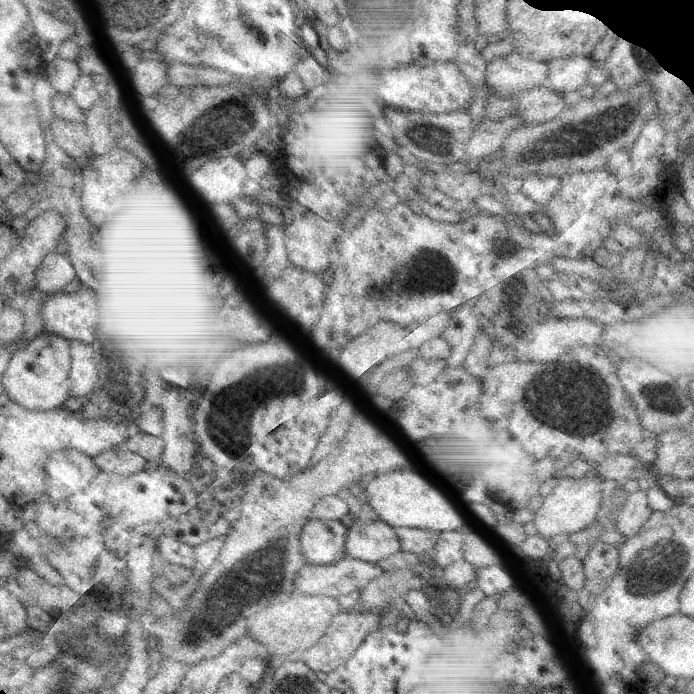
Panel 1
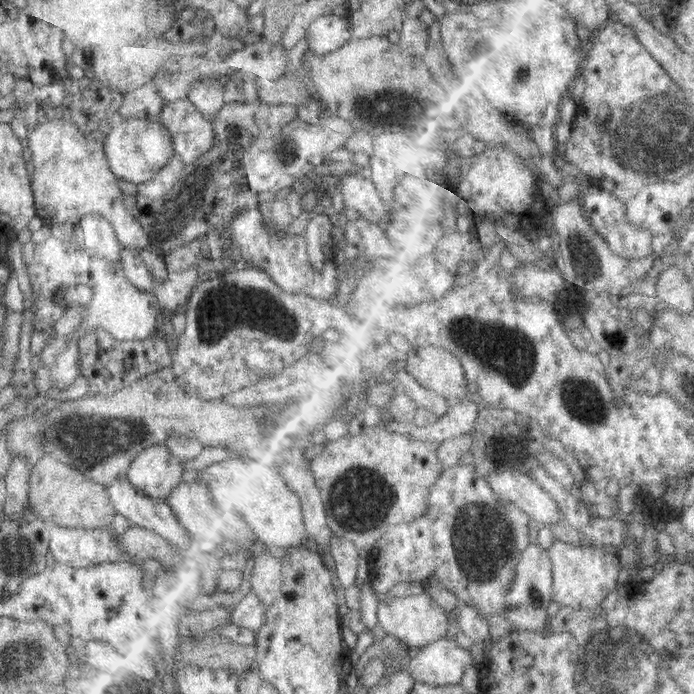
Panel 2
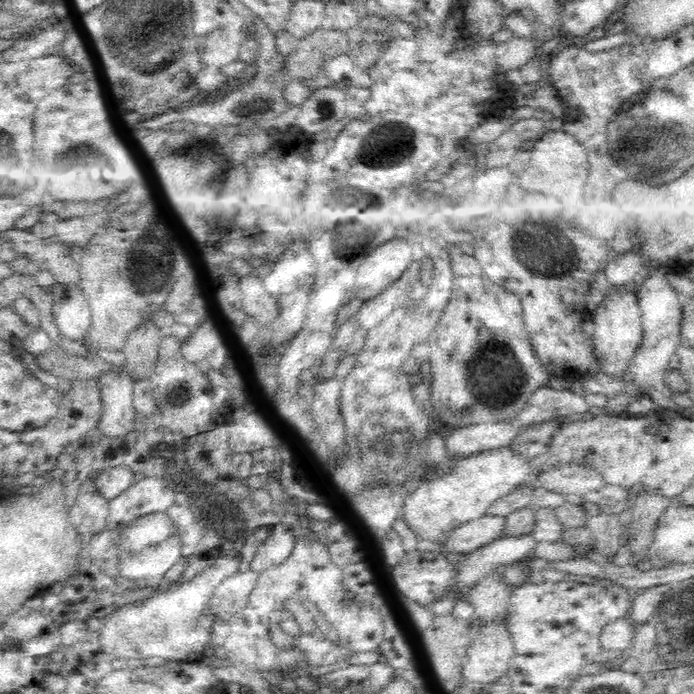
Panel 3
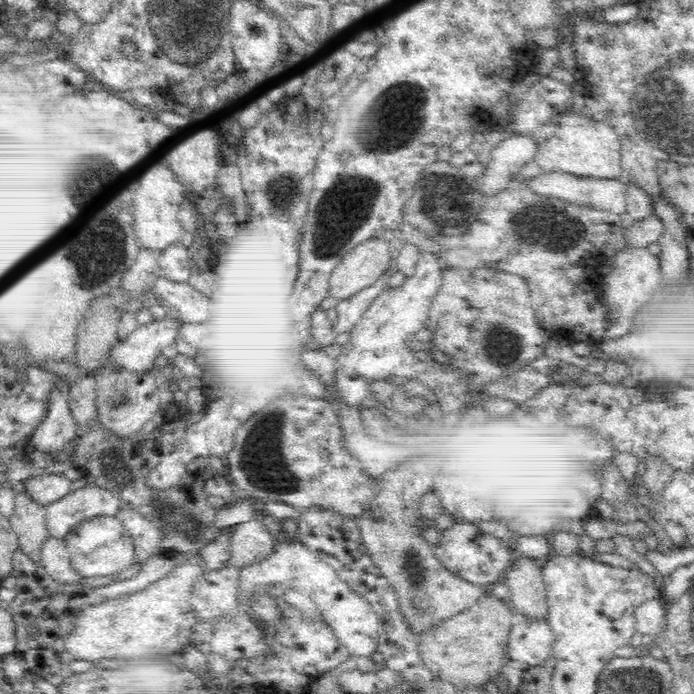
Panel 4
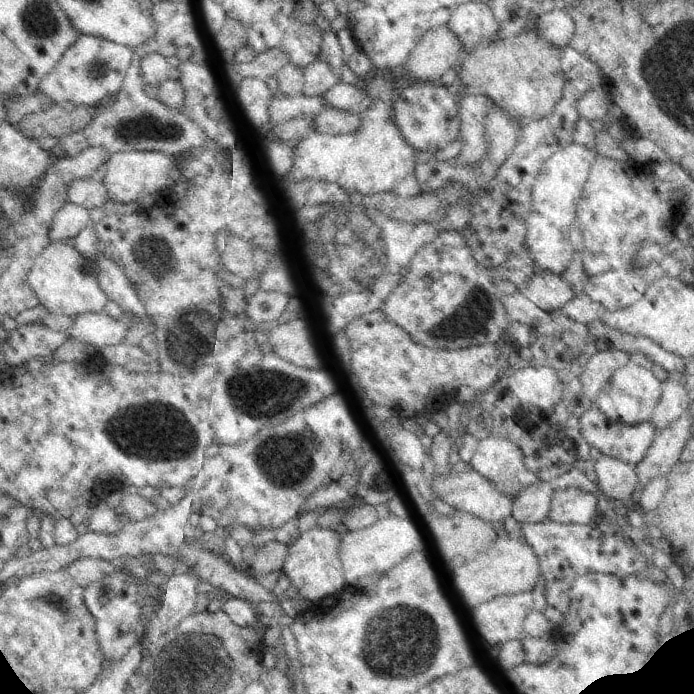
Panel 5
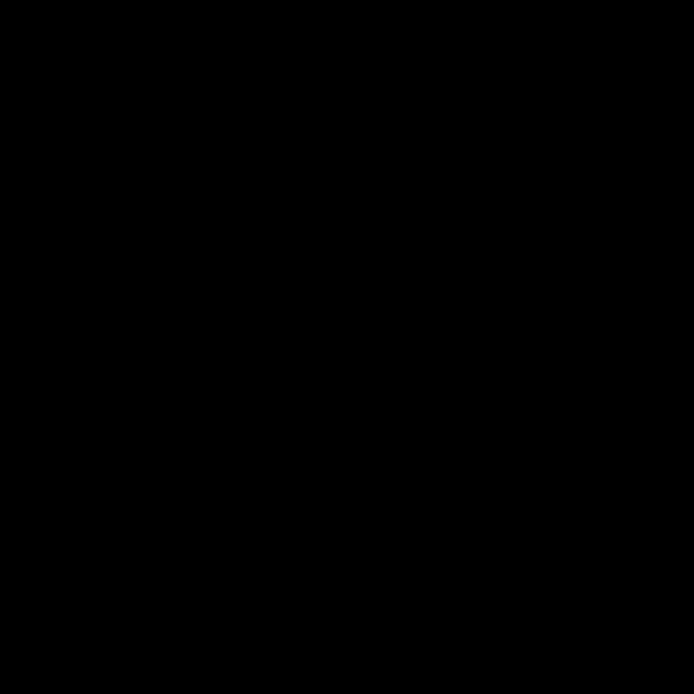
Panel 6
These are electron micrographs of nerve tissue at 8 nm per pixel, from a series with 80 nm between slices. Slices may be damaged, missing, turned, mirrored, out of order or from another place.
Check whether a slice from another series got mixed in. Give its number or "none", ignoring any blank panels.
none

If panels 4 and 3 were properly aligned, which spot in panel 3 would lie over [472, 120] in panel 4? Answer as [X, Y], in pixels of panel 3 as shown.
[461, 147]

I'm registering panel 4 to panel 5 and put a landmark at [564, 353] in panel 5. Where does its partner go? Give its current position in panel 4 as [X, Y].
[180, 515]

